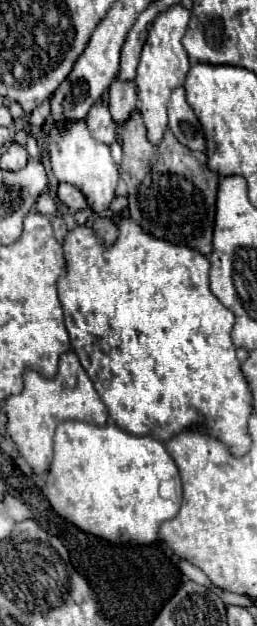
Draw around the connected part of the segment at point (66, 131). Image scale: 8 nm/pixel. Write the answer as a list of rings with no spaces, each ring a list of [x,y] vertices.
[[[85,119],[53,123],[53,127],[47,133],[41,133],[41,137],[43,137],[43,147],[45,147],[45,153],[49,155],[49,163],[57,181],[71,183],[77,189],[81,189],[95,213],[105,211],[115,197],[115,187],[119,177],[109,145],[103,145],[91,137],[91,131]]]

